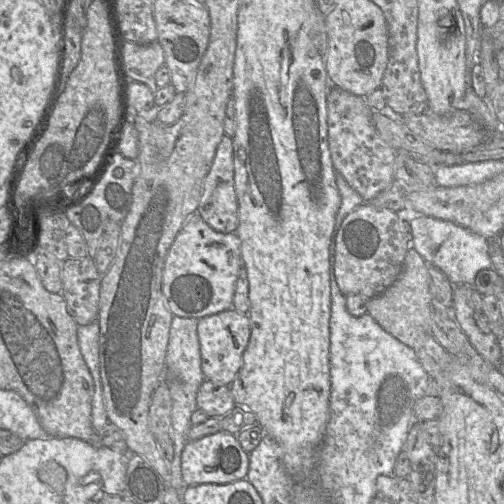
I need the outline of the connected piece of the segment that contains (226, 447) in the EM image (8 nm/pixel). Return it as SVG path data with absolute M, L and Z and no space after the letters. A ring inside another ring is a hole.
M219 431L196 440L188 440L181 453L181 474L185 486L214 483L224 484L246 479L249 453L239 444L236 435Z

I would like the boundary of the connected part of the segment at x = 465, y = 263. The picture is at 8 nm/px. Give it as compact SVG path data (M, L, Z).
M426 215L414 218L410 222L410 226L413 234L411 247L422 256L428 265L440 269L447 276L452 285L473 286L475 278L481 270L493 269L488 254L487 238L451 221L437 219Z

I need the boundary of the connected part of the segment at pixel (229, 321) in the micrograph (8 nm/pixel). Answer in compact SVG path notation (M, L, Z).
M234 308L198 320L197 335L201 354L201 369L206 380L217 385L231 385L242 366L243 353L248 345L250 332L248 314L242 314Z

